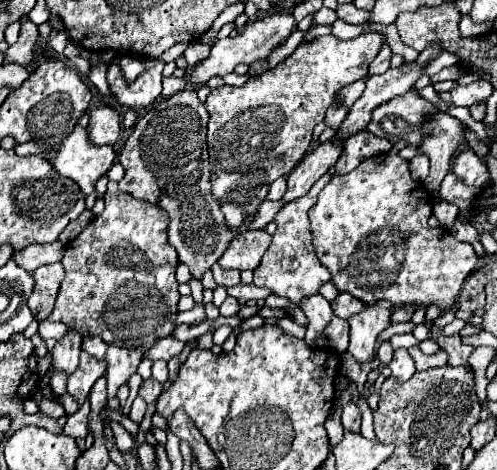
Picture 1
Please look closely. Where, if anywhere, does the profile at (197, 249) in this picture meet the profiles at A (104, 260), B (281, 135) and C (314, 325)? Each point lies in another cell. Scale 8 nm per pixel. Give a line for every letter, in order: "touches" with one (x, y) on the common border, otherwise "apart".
A: touches (165, 215)
B: touches (211, 173)
C: apart

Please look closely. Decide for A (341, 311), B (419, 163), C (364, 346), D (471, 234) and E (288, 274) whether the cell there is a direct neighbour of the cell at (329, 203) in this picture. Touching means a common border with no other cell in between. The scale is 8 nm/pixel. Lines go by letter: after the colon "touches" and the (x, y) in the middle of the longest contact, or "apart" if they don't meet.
A: touches (354, 296)
B: touches (410, 173)
C: touches (381, 301)
D: touches (466, 242)
E: touches (312, 233)

